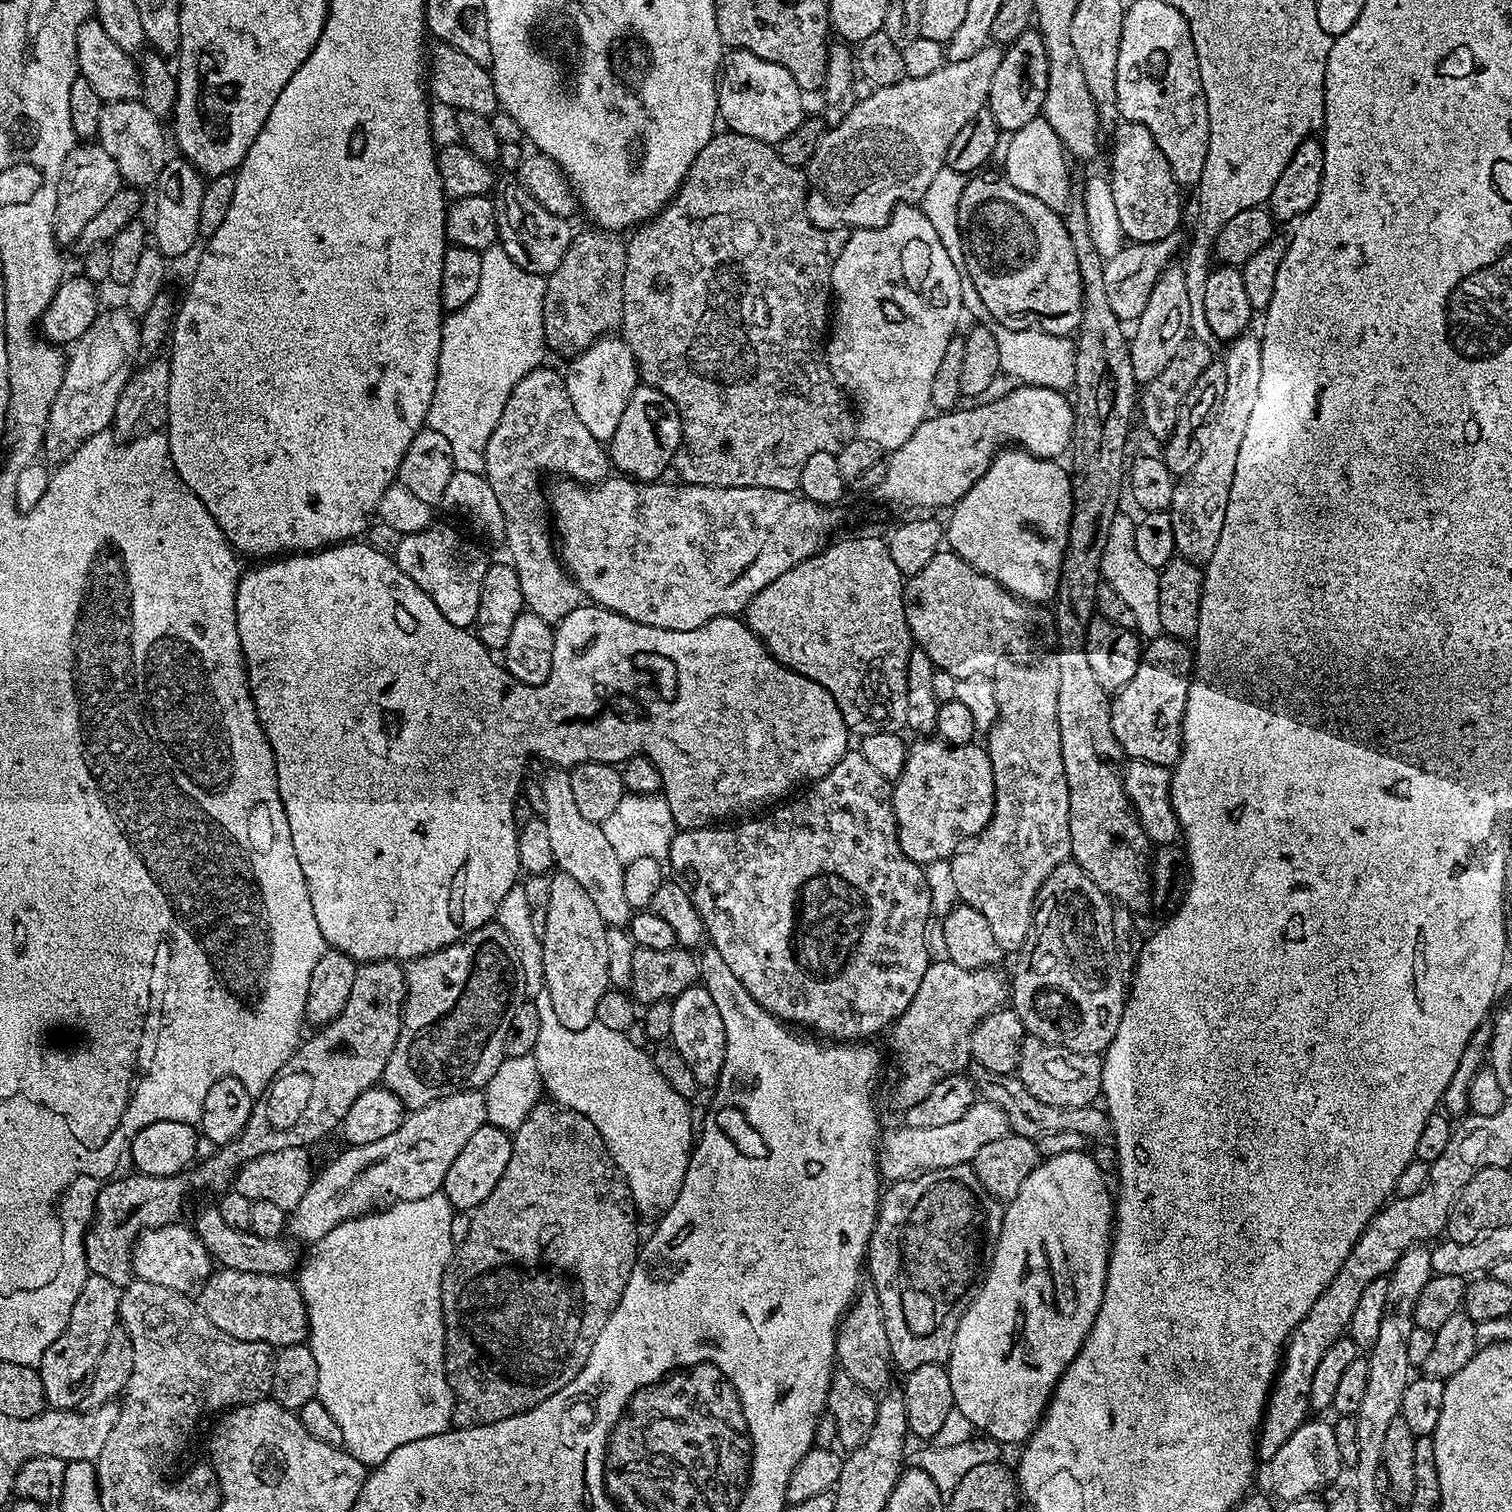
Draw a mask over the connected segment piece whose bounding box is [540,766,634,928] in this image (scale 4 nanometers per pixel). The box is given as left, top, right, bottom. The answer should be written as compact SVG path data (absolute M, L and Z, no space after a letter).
M555 766L547 771L540 780L540 796L544 799L542 815L550 829L554 865L563 875L574 878L586 894L590 894L590 902L594 902L598 914L602 914L609 928L624 928L634 915L634 909L626 900L624 864L618 854L614 854L614 846L610 846L603 827L578 811L574 790L570 786L570 771Z

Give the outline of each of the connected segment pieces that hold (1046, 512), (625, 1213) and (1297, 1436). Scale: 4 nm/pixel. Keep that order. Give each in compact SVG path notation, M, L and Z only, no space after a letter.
M1009 446L997 452L996 457L990 462L986 474L982 474L982 478L978 478L978 482L974 482L974 486L970 486L970 490L966 490L964 497L957 504L952 505L950 515L952 517L946 520L946 544L957 556L960 556L970 566L974 566L976 571L994 578L1012 596L1018 597L1029 605L1044 604L1047 600L1048 603L1055 601L1056 593L1060 590L1060 575L1064 569L1064 555L1066 554L1066 546L1068 545L1072 518L1072 477L1065 465L1063 468L1060 462L1056 460L1043 460L1040 456L1030 454L1025 448Z
M551 1098L541 1099L540 1103L534 1106L534 1110L530 1110L530 1114L526 1114L522 1126L518 1126L514 1129L514 1135L512 1136L512 1153L510 1154L510 1162L506 1162L506 1171L502 1173L502 1178L498 1178L498 1186L494 1186L494 1190L490 1190L490 1198L486 1198L486 1202L482 1202L478 1205L469 1216L472 1217L468 1220L468 1229L465 1230L464 1237L462 1237L461 1240L459 1237L452 1257L448 1259L448 1265L444 1267L444 1273L442 1274L444 1373L446 1374L448 1385L452 1391L452 1422L457 1428L473 1428L474 1426L486 1426L494 1422L502 1422L514 1414L522 1414L526 1410L530 1410L534 1406L546 1402L546 1398L550 1398L550 1394L558 1394L558 1390L562 1390L562 1386L569 1384L578 1374L578 1370L582 1370L582 1366L586 1366L586 1358L590 1358L590 1350L594 1350L594 1342L598 1342L598 1334L602 1334L602 1326L606 1326L610 1314L614 1314L614 1310L626 1290L626 1282L630 1278L632 1267L636 1265L636 1254L642 1243L640 1224L636 1221L638 1209L632 1197L632 1191L630 1190L628 1181L625 1180L624 1175L620 1173L620 1167L616 1165L616 1159L612 1156L612 1152L608 1148L608 1143L604 1141L602 1134L598 1134L598 1126L594 1126L594 1122L590 1122L590 1118L586 1118L578 1110L570 1110L566 1106L557 1104L556 1101Z
M1309 1418L1302 1426L1298 1426L1298 1430L1294 1430L1294 1434L1290 1434L1289 1440L1282 1445L1282 1450L1278 1450L1278 1454L1274 1454L1274 1458L1259 1465L1258 1484L1277 1501L1287 1502L1323 1493L1327 1484L1339 1478L1340 1471L1342 1465L1332 1424L1324 1421L1324 1418Z

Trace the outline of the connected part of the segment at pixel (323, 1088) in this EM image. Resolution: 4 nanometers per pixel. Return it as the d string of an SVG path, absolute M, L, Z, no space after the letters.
M369 960L361 963L354 974L354 987L350 989L350 998L346 998L346 1006L342 1006L336 1018L319 1030L313 1031L316 1033L309 1040L307 1037L297 1047L296 1052L282 1066L282 1070L278 1070L271 1084L255 1097L246 1126L229 1144L219 1145L213 1151L216 1152L213 1156L206 1157L204 1161L201 1159L195 1166L179 1172L176 1176L131 1174L132 1176L121 1175L107 1181L96 1195L96 1206L84 1234L84 1257L88 1263L89 1273L110 1278L110 1282L114 1282L114 1286L121 1290L127 1288L134 1278L132 1248L136 1245L136 1237L145 1228L177 1223L183 1217L180 1215L184 1212L184 1203L187 1202L191 1192L223 1194L233 1187L236 1170L246 1161L274 1150L313 1146L312 1144L335 1128L337 1131L343 1125L346 1110L354 1106L354 1098L358 1098L358 1094L362 1094L366 1089L381 1083L386 1062L394 1050L394 1042L398 1042L400 1019L404 1017L404 996L407 993L404 970L397 961Z

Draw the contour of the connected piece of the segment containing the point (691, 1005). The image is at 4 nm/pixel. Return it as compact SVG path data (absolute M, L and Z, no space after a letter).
M697 982L672 1000L674 1015L670 1018L670 1044L682 1054L686 1066L694 1073L701 1089L715 1089L720 1081L722 1066L726 1058L726 1026L722 1014L718 1014L718 1002L710 998L710 990Z

